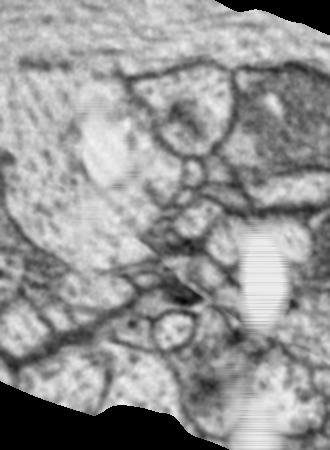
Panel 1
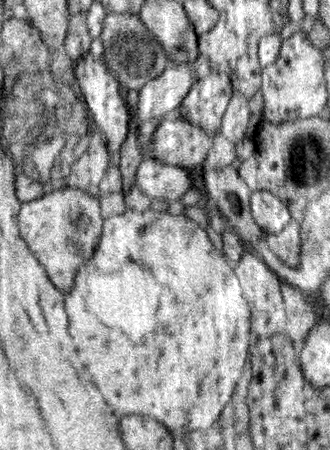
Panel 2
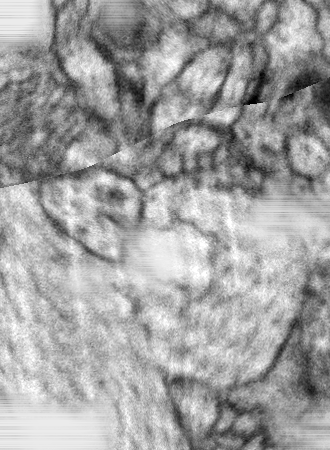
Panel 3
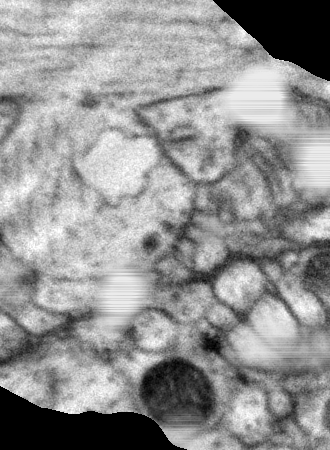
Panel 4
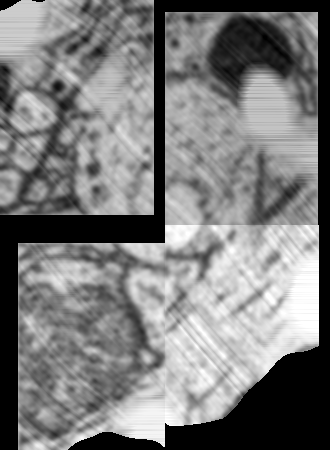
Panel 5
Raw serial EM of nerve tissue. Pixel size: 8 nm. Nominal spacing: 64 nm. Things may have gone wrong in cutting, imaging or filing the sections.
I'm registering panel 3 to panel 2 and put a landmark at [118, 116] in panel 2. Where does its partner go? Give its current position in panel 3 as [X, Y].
[110, 96]

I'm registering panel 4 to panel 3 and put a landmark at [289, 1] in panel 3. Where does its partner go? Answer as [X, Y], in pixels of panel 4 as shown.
[276, 428]

